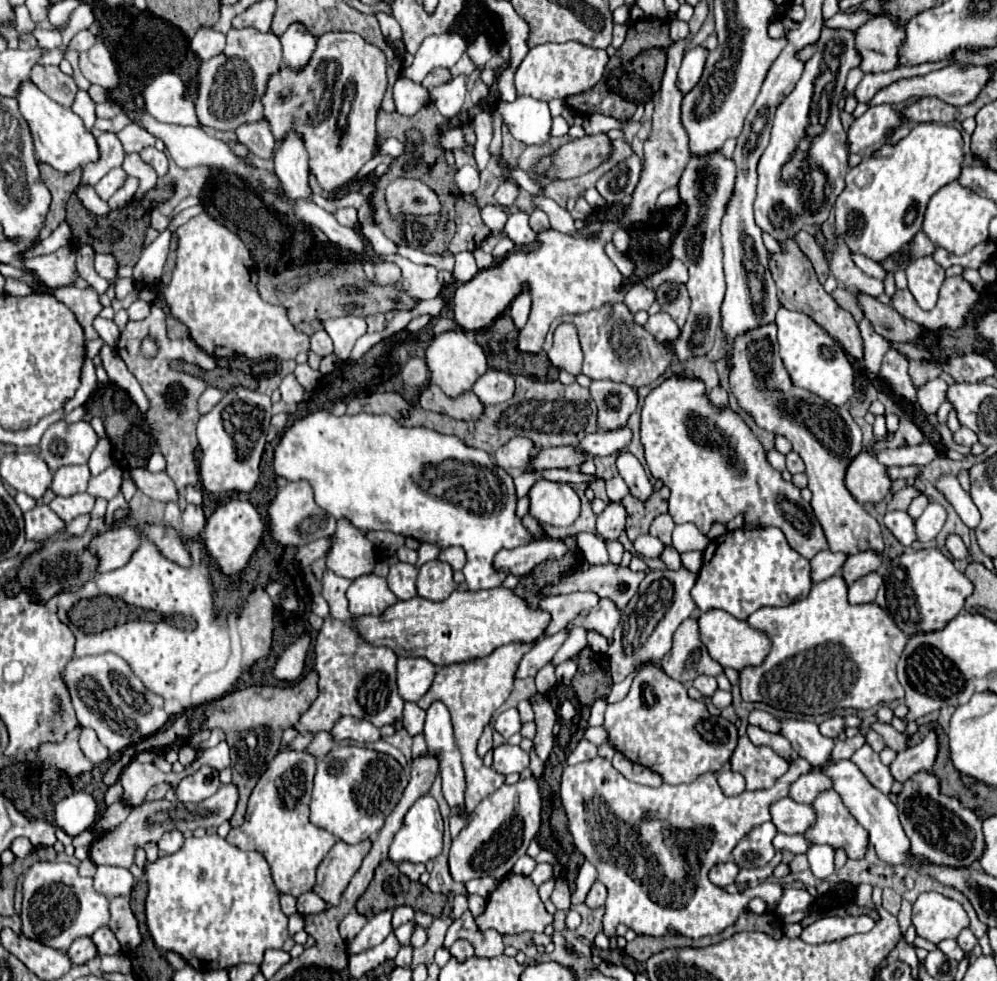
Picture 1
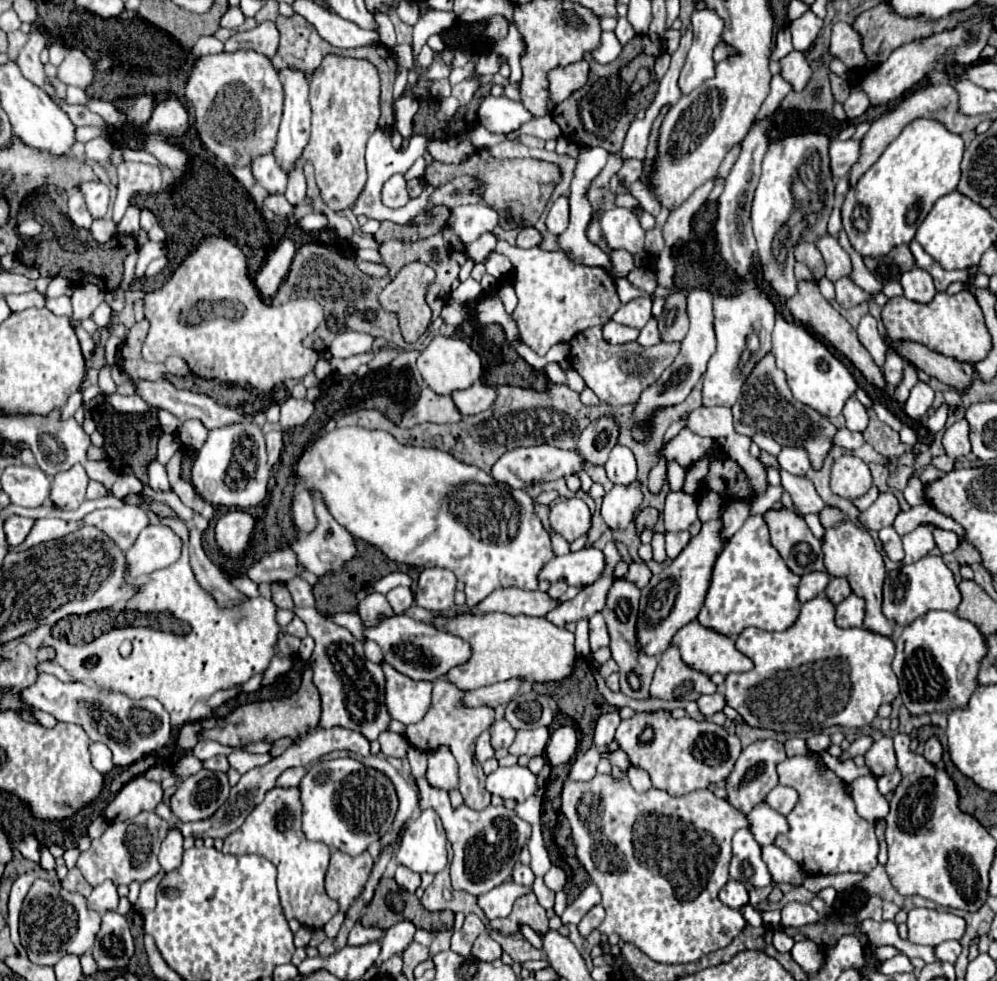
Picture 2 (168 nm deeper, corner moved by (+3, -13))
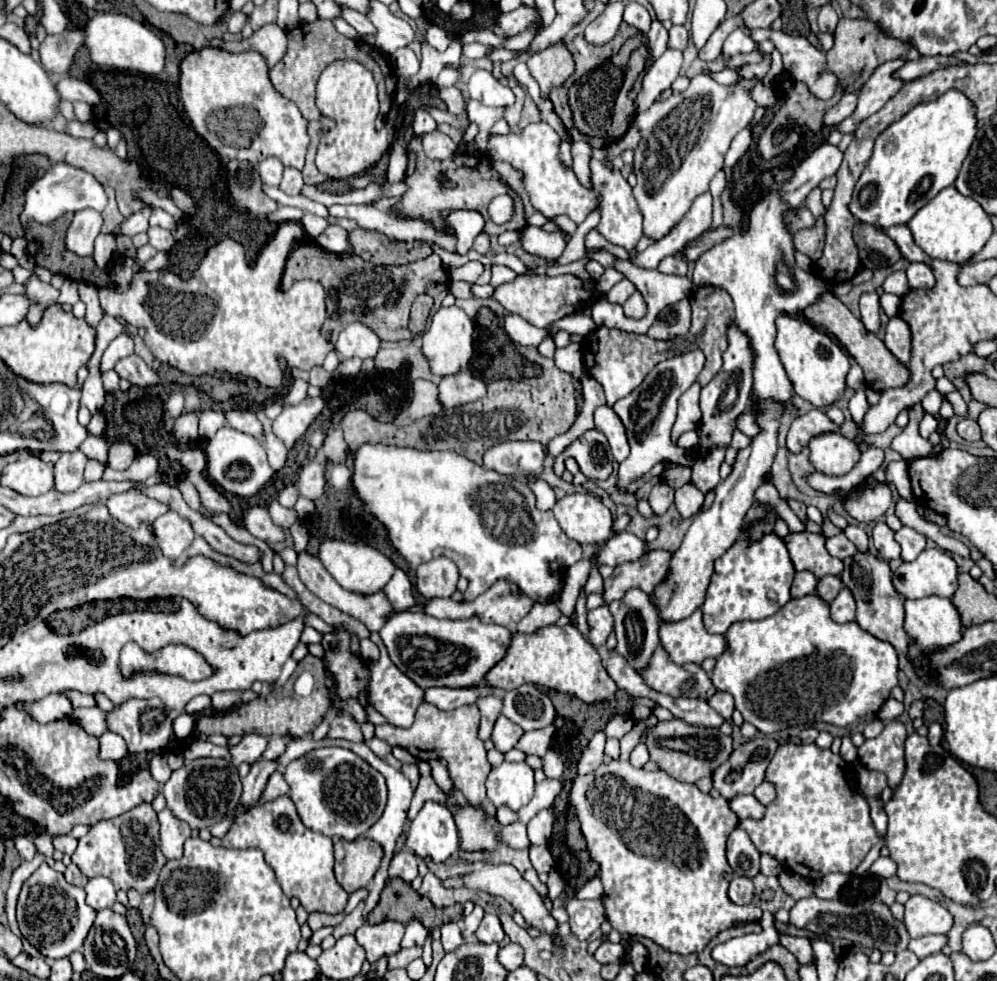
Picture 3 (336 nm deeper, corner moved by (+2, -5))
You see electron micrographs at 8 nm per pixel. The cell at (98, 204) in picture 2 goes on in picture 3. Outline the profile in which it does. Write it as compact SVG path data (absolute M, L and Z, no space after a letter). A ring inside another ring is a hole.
M52 162L52 166L44 172L44 176L36 178L28 186L22 222L34 220L38 224L50 224L52 220L60 218L66 212L78 212L78 210L86 210L86 208L102 212L106 202L108 202L108 196L104 192L104 186L90 172L70 166L66 162Z

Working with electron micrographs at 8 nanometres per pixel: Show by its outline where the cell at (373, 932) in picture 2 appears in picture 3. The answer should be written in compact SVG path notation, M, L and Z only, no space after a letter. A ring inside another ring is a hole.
M388 920L388 922L376 924L376 926L364 924L362 928L358 928L358 932L354 936L356 936L358 944L366 950L368 962L376 964L380 958L398 954L402 950L400 942L402 942L404 930L406 930L406 924Z

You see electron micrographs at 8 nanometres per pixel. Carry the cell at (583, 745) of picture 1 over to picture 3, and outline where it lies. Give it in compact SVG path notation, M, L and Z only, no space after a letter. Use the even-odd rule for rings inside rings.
M598 732L598 734L590 740L590 748L588 748L588 750L584 750L584 754L582 754L580 762L578 762L578 774L580 774L580 776L594 772L594 770L602 764L602 756L604 756L604 742L606 742L604 732Z

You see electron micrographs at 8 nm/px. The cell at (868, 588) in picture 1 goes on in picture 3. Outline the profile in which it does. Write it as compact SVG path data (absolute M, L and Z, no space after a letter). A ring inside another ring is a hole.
M842 588L840 594L834 598L834 602L830 602L832 620L836 620L836 622L852 622L854 612L856 612L856 602L852 598L852 592L848 588Z

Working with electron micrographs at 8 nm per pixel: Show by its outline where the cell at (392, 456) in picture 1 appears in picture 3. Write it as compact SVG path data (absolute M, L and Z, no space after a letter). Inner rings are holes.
M364 444L354 454L352 484L366 510L388 528L390 542L410 566L420 566L438 556L450 558L458 566L460 576L468 580L466 600L478 598L498 580L508 580L532 602L550 604L564 588L564 576L552 570L552 562L560 560L568 568L582 558L580 544L560 530L552 510L542 512L536 508L534 494L526 486L518 484L516 490L510 476L482 468L456 452L420 452L414 448Z

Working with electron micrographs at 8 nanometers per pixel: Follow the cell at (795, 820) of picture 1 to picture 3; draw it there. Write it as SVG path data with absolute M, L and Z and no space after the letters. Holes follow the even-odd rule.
M752 794L748 796L734 796L728 800L730 808L736 812L736 816L740 820L744 818L762 818L764 816L764 806L760 802L756 802L756 798Z

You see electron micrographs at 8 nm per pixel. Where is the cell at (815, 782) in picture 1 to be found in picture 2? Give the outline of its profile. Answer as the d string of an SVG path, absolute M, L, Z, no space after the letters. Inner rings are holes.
M775 786L775 790L771 790L771 794L767 796L767 804L777 810L779 814L787 816L799 802L799 794L797 790L789 788L789 786Z

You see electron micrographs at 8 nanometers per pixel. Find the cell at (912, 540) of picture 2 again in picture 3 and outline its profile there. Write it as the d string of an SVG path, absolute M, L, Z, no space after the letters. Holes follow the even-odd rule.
M902 526L896 532L896 542L902 548L902 560L904 562L912 562L926 548L926 538L908 526Z

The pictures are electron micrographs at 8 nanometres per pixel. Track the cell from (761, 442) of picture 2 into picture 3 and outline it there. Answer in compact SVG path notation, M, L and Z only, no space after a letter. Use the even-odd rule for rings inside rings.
M740 414L740 418L738 418L738 430L740 432L744 432L746 436L752 436L752 434L756 434L756 420L752 418L752 414Z

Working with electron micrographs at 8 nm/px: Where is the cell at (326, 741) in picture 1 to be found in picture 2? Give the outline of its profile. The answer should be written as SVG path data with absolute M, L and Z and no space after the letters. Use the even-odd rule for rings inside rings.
M295 766L295 768L289 768L289 770L285 770L279 778L277 778L277 786L283 786L283 788L287 788L287 786L297 786L299 782L301 782L301 778L305 776L305 768L303 766Z

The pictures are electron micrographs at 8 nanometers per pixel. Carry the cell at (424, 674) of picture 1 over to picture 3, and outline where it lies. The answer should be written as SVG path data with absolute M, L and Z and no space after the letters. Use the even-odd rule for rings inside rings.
M372 632L370 639L380 649L380 660L370 668L370 704L374 706L374 710L378 710L392 726L398 728L410 728L414 722L414 714L416 708L422 704L420 702L420 694L424 694L424 690L420 690L406 674L402 674L392 660L388 658L388 652L378 633Z

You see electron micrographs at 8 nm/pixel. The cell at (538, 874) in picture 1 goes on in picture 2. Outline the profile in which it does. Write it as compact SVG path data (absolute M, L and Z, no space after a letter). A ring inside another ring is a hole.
M505 882L497 888L493 888L491 892L485 892L481 896L477 896L477 904L479 908L485 912L485 916L491 918L505 918L509 916L513 902L523 896L533 892L531 886L521 886L521 884L513 884L513 882Z

